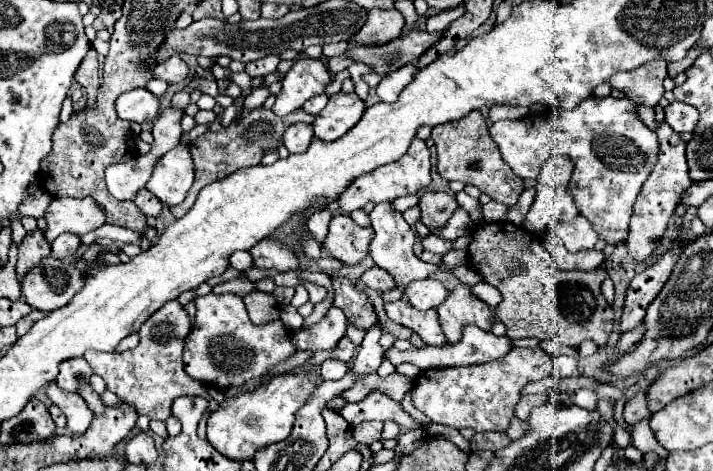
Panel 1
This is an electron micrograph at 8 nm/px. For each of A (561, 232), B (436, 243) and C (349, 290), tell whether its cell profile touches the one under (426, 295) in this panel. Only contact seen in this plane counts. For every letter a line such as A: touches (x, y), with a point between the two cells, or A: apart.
A: apart
B: apart
C: apart

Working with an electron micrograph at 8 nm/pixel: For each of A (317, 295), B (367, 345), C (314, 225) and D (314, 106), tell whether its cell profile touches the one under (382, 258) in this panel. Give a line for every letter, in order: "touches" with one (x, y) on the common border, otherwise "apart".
A: apart
B: apart
C: apart
D: apart

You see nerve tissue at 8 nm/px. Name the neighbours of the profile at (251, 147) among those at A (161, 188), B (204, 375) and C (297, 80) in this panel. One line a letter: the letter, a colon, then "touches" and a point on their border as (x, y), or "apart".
A: touches (193, 179)
B: apart
C: touches (286, 114)

